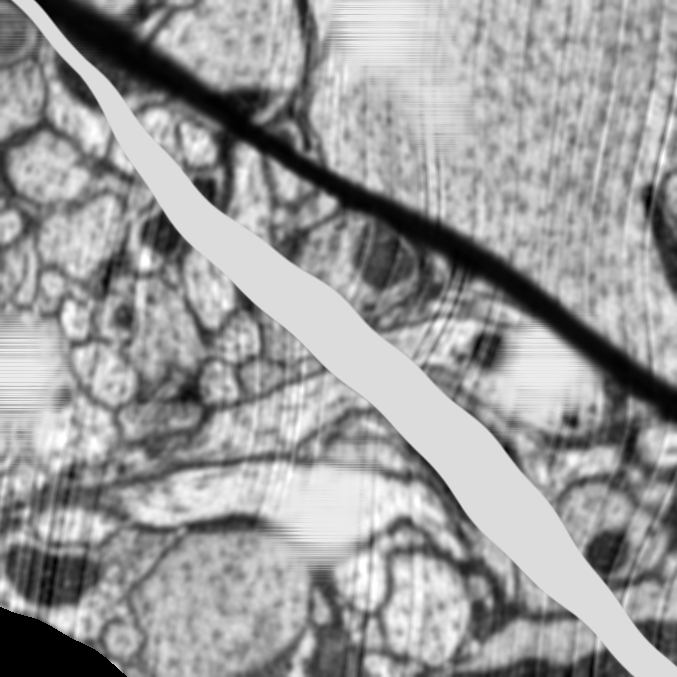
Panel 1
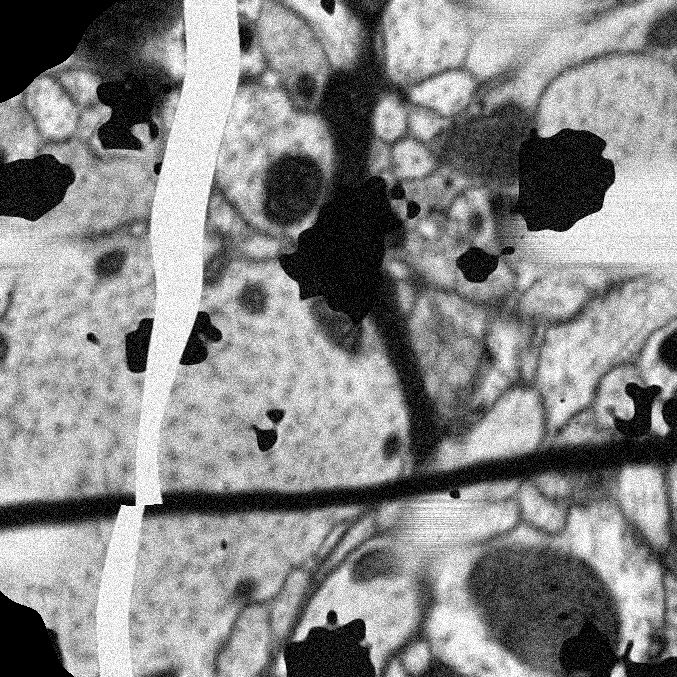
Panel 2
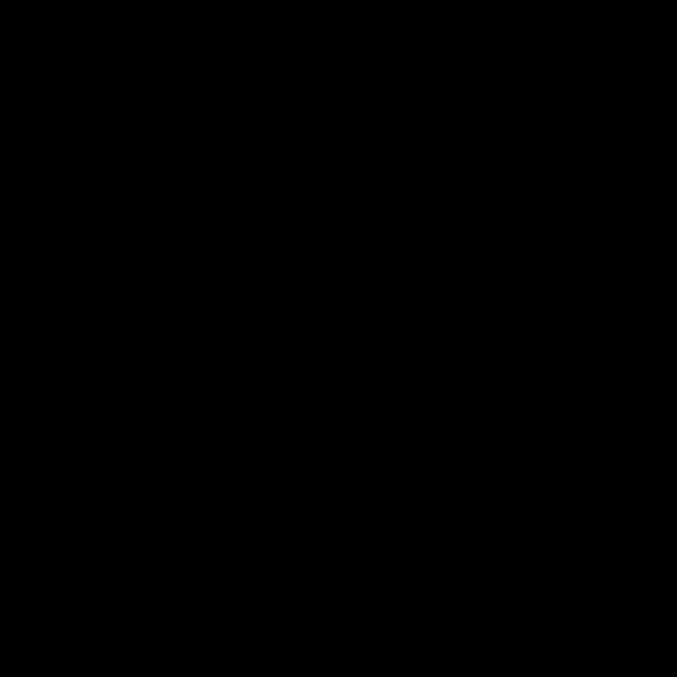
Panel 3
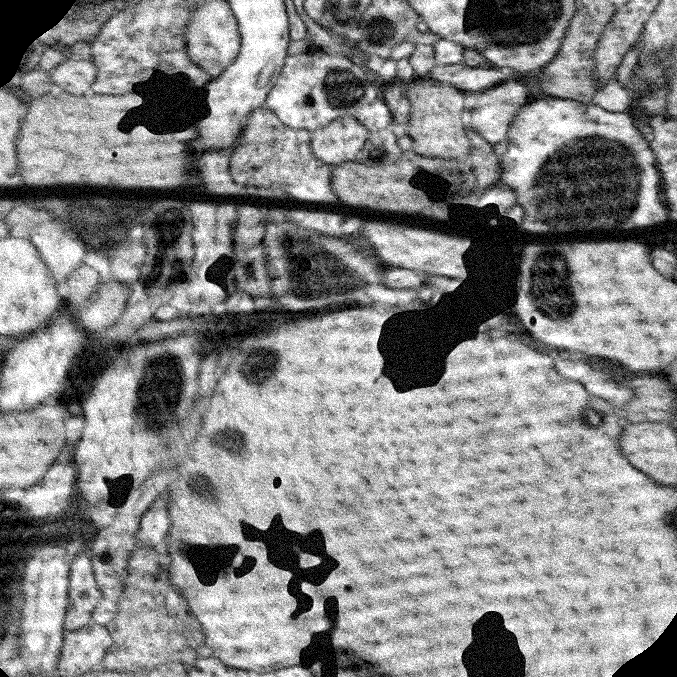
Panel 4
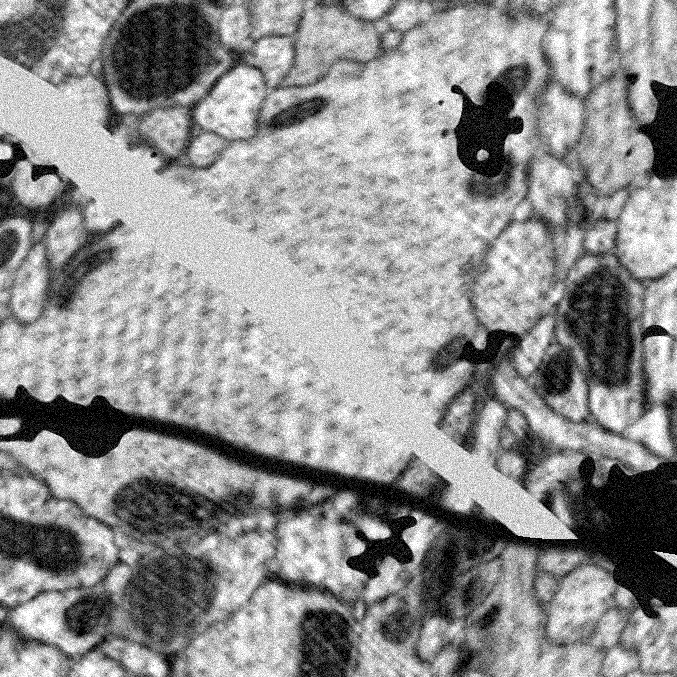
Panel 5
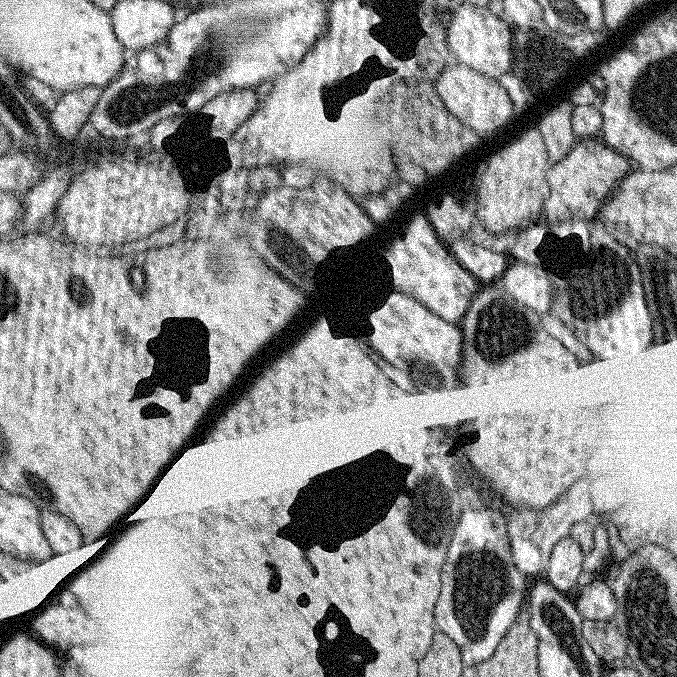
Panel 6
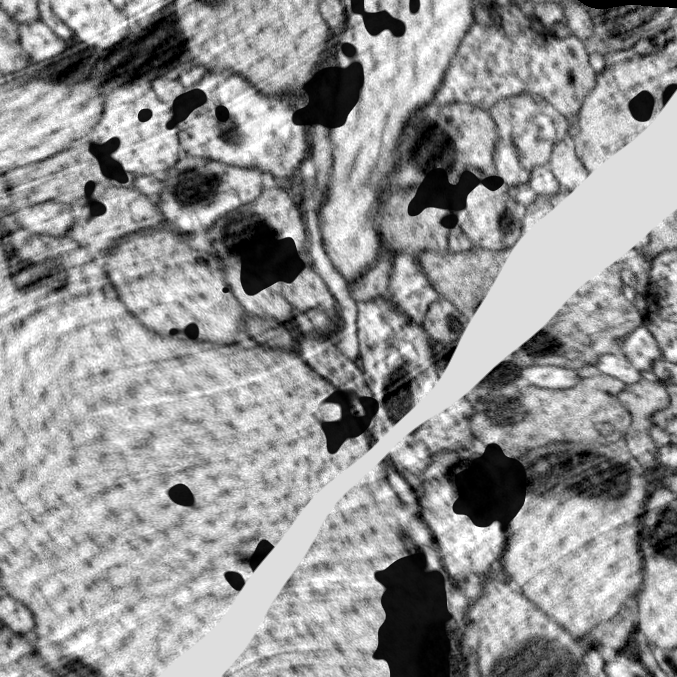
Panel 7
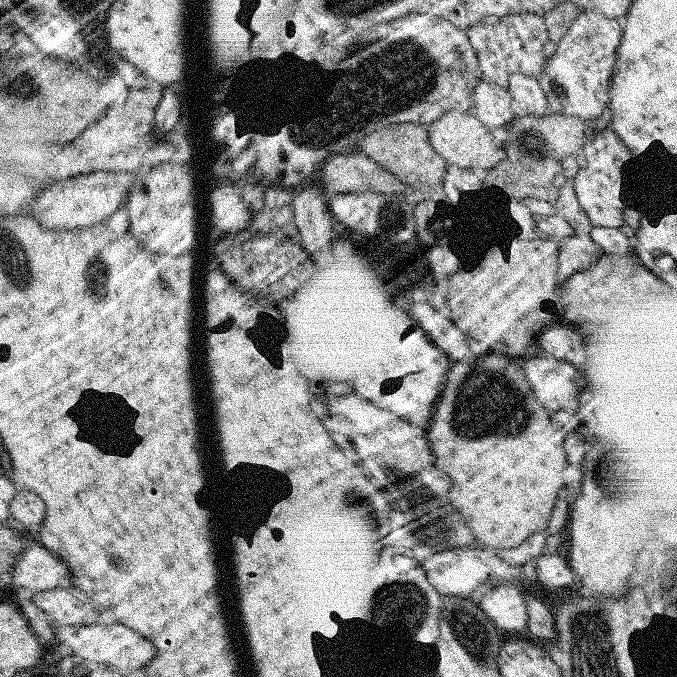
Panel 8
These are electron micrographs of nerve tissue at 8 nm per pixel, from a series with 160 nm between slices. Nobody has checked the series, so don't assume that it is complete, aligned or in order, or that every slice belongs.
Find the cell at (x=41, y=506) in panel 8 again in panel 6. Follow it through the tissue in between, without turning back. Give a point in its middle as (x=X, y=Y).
(x=65, y=536)

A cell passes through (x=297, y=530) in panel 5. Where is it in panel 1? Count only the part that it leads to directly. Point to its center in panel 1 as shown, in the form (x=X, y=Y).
(x=211, y=283)

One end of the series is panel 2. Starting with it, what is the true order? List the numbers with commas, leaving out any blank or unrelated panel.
2, 4, 1, 6, 8, 5, 7

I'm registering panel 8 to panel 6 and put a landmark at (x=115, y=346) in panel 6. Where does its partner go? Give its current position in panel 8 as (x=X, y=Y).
(x=120, y=356)

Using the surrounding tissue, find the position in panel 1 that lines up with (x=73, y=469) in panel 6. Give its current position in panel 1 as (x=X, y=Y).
(x=621, y=225)

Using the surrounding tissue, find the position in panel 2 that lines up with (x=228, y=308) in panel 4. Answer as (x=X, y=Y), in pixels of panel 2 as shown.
(x=409, y=284)

